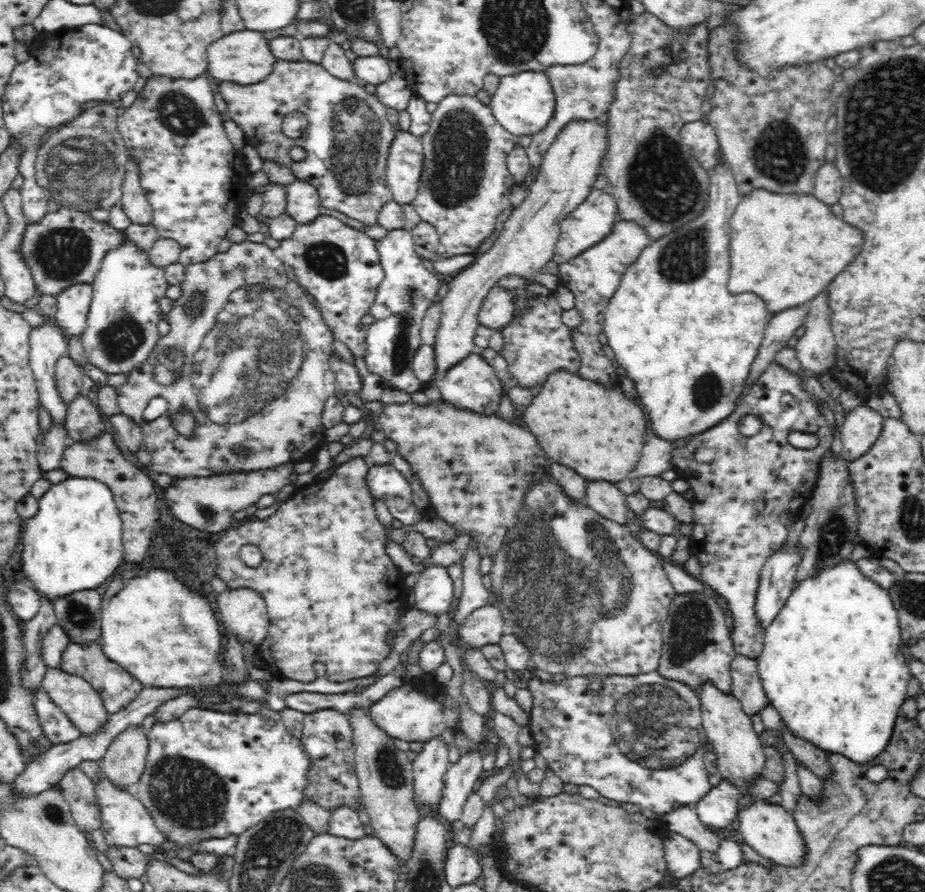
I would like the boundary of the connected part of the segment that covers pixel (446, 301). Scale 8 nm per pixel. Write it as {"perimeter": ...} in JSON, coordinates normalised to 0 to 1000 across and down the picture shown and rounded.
{"perimeter":[[[651,132],[617,135],[602,148],[599,159],[587,175],[586,184],[579,188],[582,195],[569,205],[569,222],[555,232],[532,277],[524,284],[516,285],[509,297],[492,307],[476,333],[477,361],[468,388],[471,422],[463,430],[465,434],[474,434],[477,422],[514,393],[512,378],[519,364],[517,350],[529,325],[538,314],[556,308],[563,312],[568,320],[568,314],[575,314],[582,303],[588,300],[592,291],[597,291],[604,268],[604,251],[618,234],[634,224],[649,193],[649,179],[655,173],[655,164]]]}

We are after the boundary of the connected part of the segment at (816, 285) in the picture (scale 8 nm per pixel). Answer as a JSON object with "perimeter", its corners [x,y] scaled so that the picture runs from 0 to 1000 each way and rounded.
{"perimeter":[[[815,213],[809,220],[804,219],[804,224],[796,231],[796,238],[791,242],[791,251],[789,254],[789,274],[788,274],[788,290],[790,302],[788,303],[788,326],[791,328],[805,330],[806,327],[818,328],[819,332],[827,336],[827,342],[837,352],[843,349],[849,349],[851,345],[857,343],[871,342],[881,332],[884,332],[889,326],[893,325],[894,321],[899,317],[899,314],[925,289],[925,286],[932,280],[932,275],[935,271],[934,261],[932,257],[925,252],[919,252],[917,248],[904,244],[897,233],[889,224],[884,224],[879,216],[841,216],[828,213]]]}

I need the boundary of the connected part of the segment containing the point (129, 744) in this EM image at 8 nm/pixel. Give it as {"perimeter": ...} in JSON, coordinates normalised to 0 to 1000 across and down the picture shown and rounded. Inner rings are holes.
{"perimeter":[[[141,813],[136,818],[128,822],[128,825],[121,830],[112,848],[105,853],[109,859],[115,872],[124,881],[124,887],[136,888],[147,882],[148,877],[152,873],[154,867],[158,859],[160,845],[159,822],[154,813]]]}

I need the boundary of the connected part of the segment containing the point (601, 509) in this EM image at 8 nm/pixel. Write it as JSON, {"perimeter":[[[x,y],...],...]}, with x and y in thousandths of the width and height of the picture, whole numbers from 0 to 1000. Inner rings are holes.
{"perimeter":[[[662,539],[634,540],[631,565],[649,580],[674,589],[679,581],[678,555]]]}

